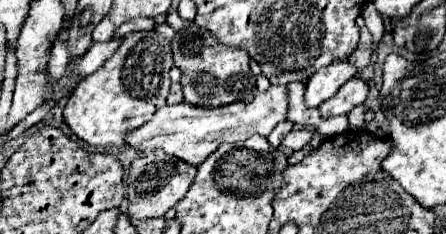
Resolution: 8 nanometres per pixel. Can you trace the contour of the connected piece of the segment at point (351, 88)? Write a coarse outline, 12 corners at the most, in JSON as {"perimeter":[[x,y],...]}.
{"perimeter":[[360,77],[346,81],[318,111],[322,119],[346,115],[368,95]]}

